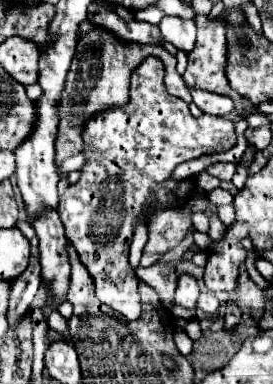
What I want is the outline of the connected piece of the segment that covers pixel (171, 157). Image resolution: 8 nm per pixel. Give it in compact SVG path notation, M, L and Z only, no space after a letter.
M153 55L148 56L131 74L129 102L119 108L101 110L83 124L85 164L79 170L81 178L77 184L65 190L65 194L59 200L59 210L57 210L65 226L67 238L73 242L81 262L87 266L89 274L95 280L97 298L109 308L113 308L117 314L121 314L125 320L137 320L141 316L137 276L127 262L129 244L133 236L133 220L141 218L143 222L147 222L147 218L155 210L181 208L187 202L187 194L175 194L177 184L171 182L171 172L177 164L191 160L191 158L199 158L207 152L225 152L231 146L235 146L233 122L221 116L207 116L207 114L203 118L195 118L189 112L187 102L171 96L165 90L164 77L165 68L161 59Z

